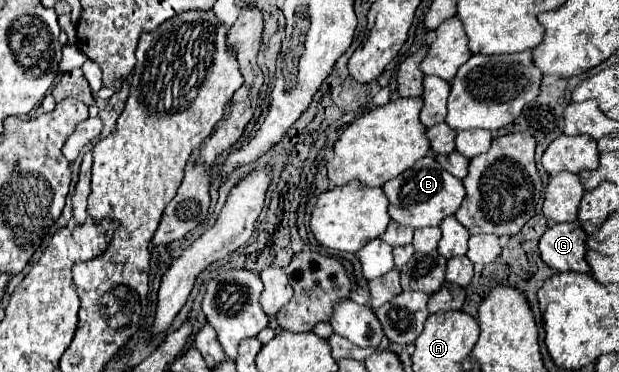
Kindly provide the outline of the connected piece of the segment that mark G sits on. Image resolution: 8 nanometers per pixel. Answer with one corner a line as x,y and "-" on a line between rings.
579,221
555,223
543,233
539,241
539,255
557,271
591,273
591,265
587,265
585,259
587,239
589,235
583,231

